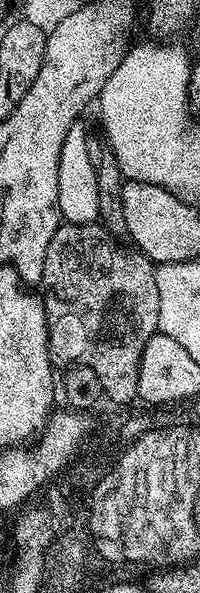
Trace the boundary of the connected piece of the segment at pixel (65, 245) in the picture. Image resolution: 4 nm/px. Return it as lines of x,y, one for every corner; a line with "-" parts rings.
63,222
48,245
42,270
41,294
46,305
48,353
55,368
65,369
78,364
88,366
100,377
103,396
114,403
130,403
138,399
140,357
144,345
159,334
160,294
155,264
137,249
125,251
117,247
115,236
101,222
72,224

